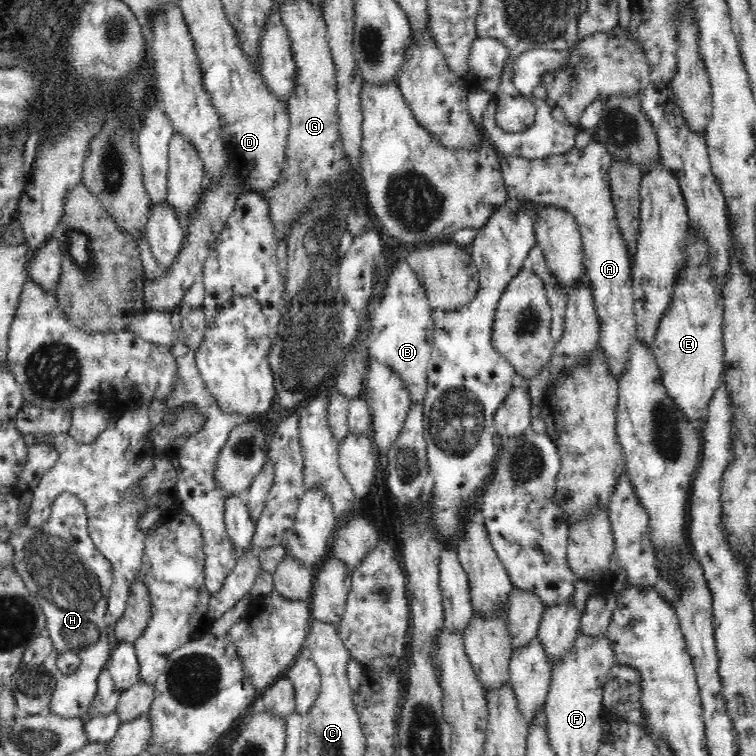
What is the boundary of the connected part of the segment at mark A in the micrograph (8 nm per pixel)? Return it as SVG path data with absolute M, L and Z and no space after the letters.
M594 138L584 148L574 148L546 159L528 160L514 155L499 157L510 198L532 201L539 206L556 205L572 213L576 219L583 244L585 275L592 287L600 321L599 343L608 369L619 380L627 369L631 344L638 338L630 254L620 233L611 197L609 170L612 160L608 149Z

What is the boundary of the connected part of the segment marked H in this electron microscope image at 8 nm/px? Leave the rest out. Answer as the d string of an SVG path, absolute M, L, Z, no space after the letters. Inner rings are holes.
M42 443L27 445L26 453L28 462L22 466L22 476L12 487L22 505L19 527L12 531L8 540L15 552L12 565L28 592L40 603L46 617L46 633L53 641L54 652L43 662L57 680L51 696L50 712L64 718L76 718L89 712L97 693L100 671L107 666L111 655L107 600L114 574L110 561L94 546L89 535L86 508L74 494L60 494L52 502L48 522L40 527L28 525L33 490L44 474L54 467L59 453L55 447ZM65 650L78 654L81 660L77 671L70 675L63 674L56 667L57 653Z

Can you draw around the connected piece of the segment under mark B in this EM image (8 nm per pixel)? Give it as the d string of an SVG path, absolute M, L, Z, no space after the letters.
M398 260L388 276L380 303L374 308L366 342L370 356L392 367L402 378L410 400L422 406L427 393L427 366L433 347L435 316L416 273L405 260Z

